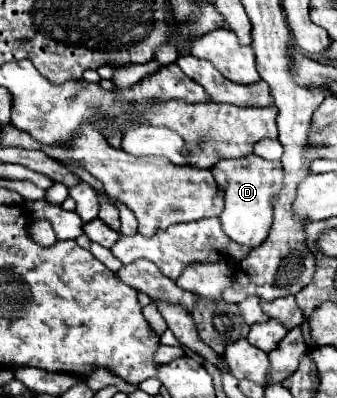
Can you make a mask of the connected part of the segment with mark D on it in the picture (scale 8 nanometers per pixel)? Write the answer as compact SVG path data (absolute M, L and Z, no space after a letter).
M260 140L260 142L256 142L254 152L258 156L248 154L244 158L236 158L236 160L220 160L212 168L212 176L224 188L226 204L220 214L222 230L228 234L230 240L244 244L248 248L260 246L264 242L264 238L268 236L268 230L272 226L270 198L280 192L282 176L284 176L280 162L270 162L270 160L280 160L280 156L282 156L282 146L278 140Z

